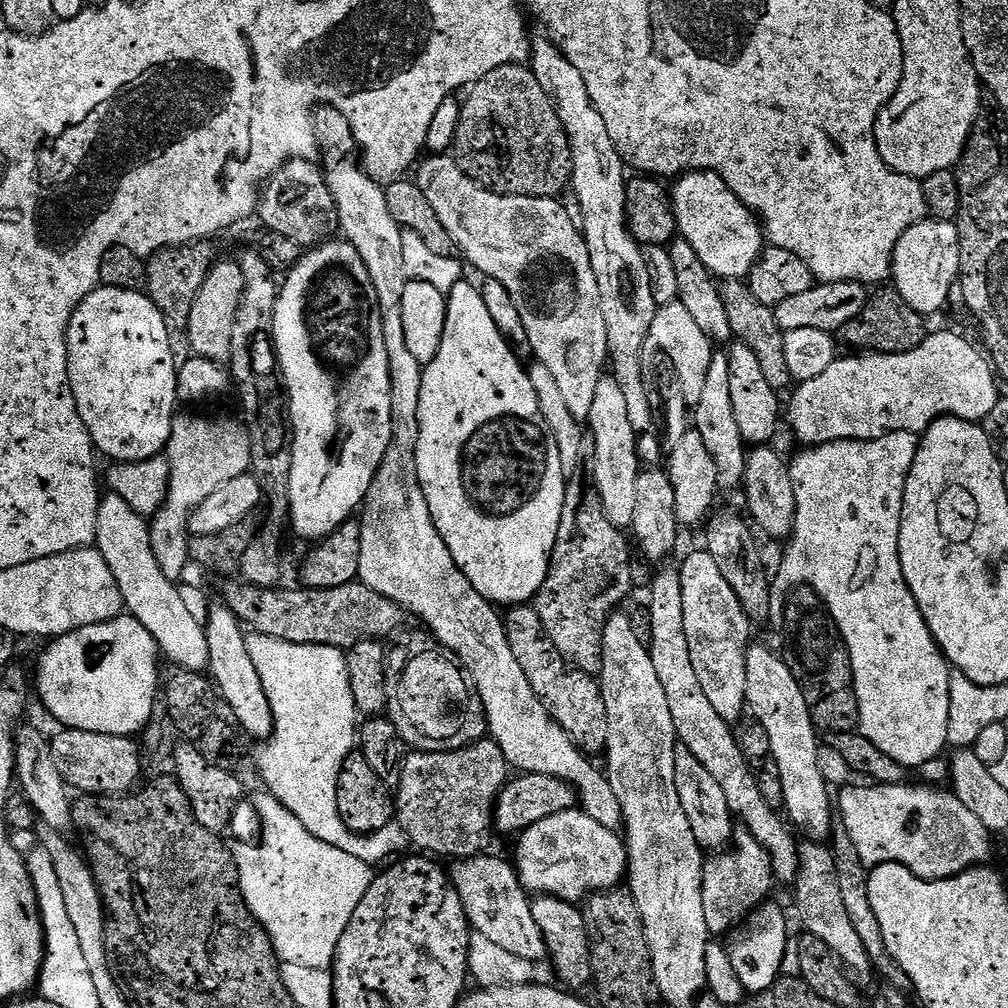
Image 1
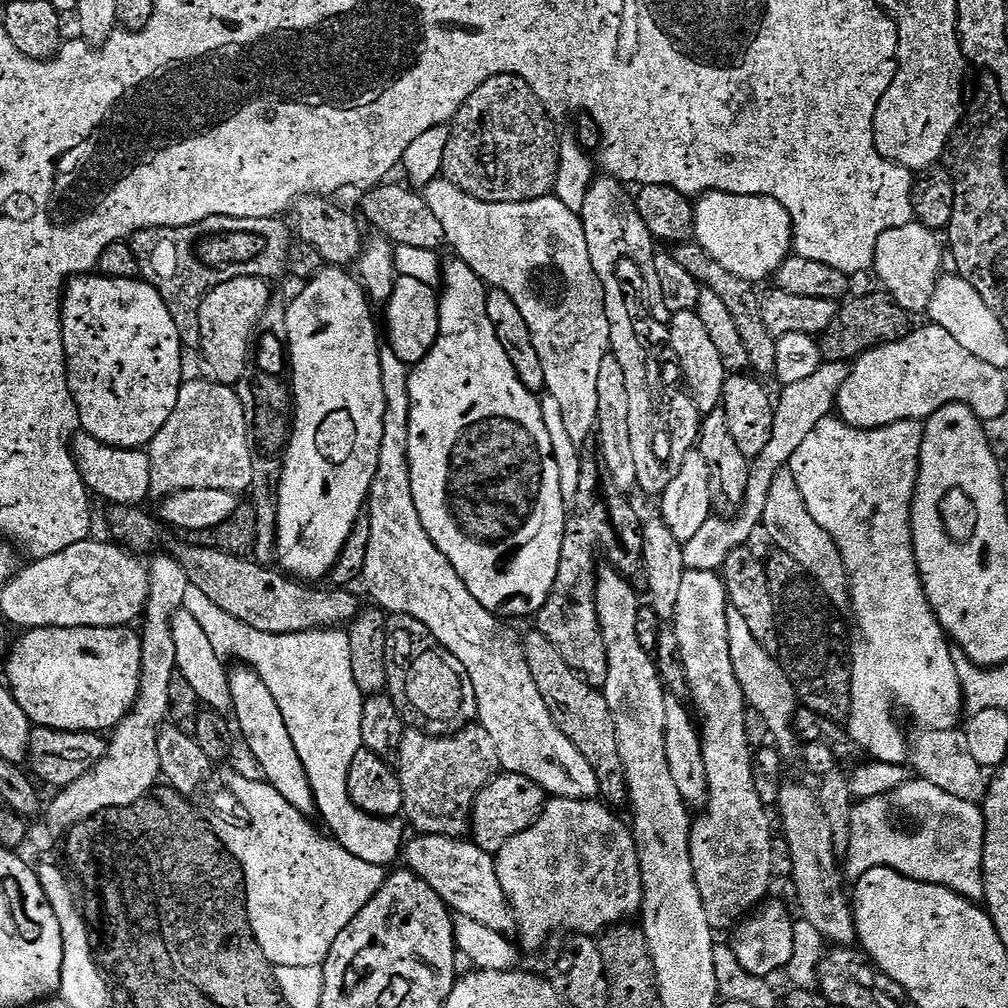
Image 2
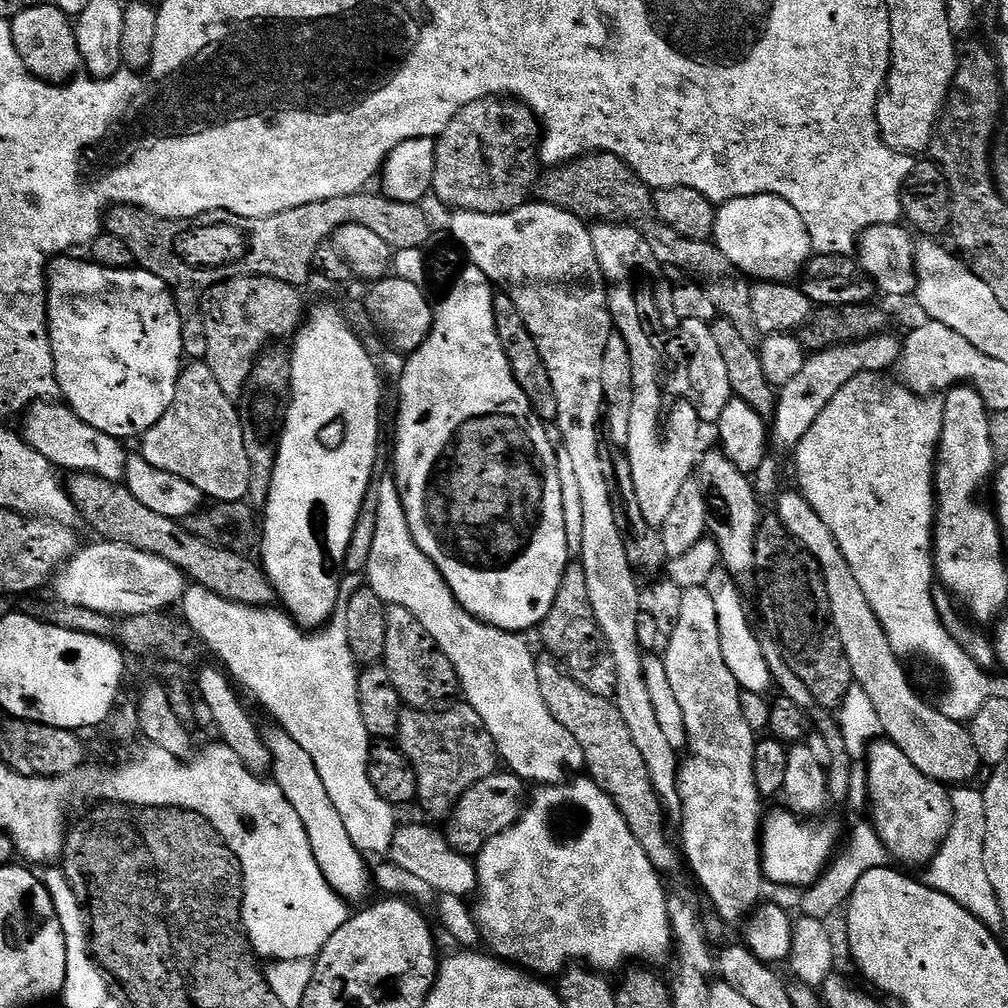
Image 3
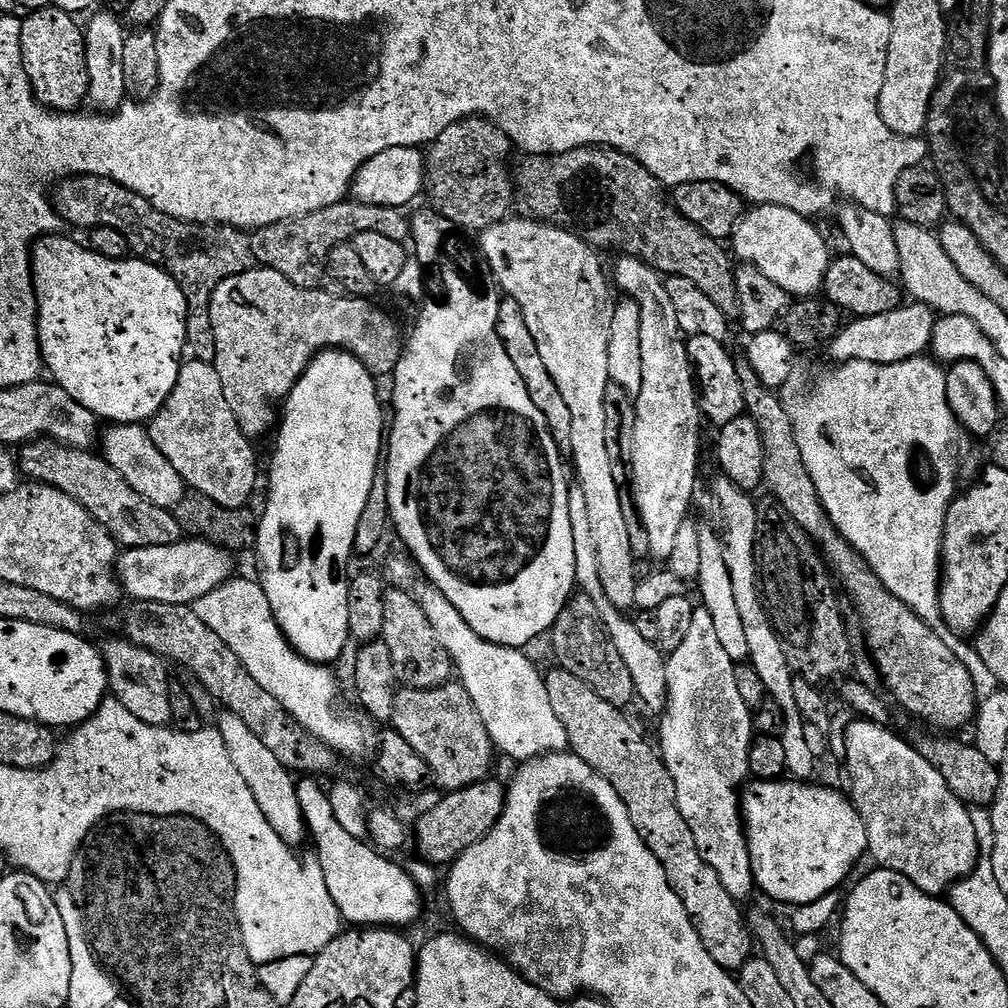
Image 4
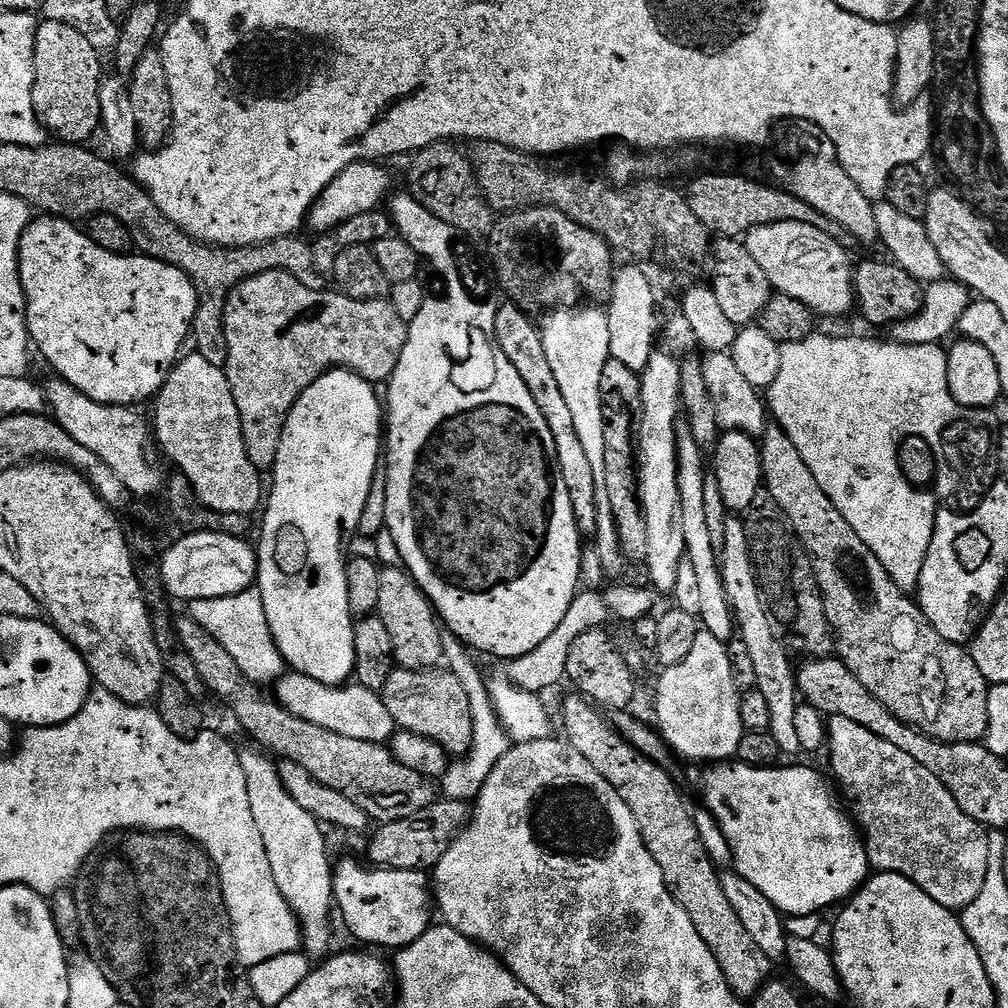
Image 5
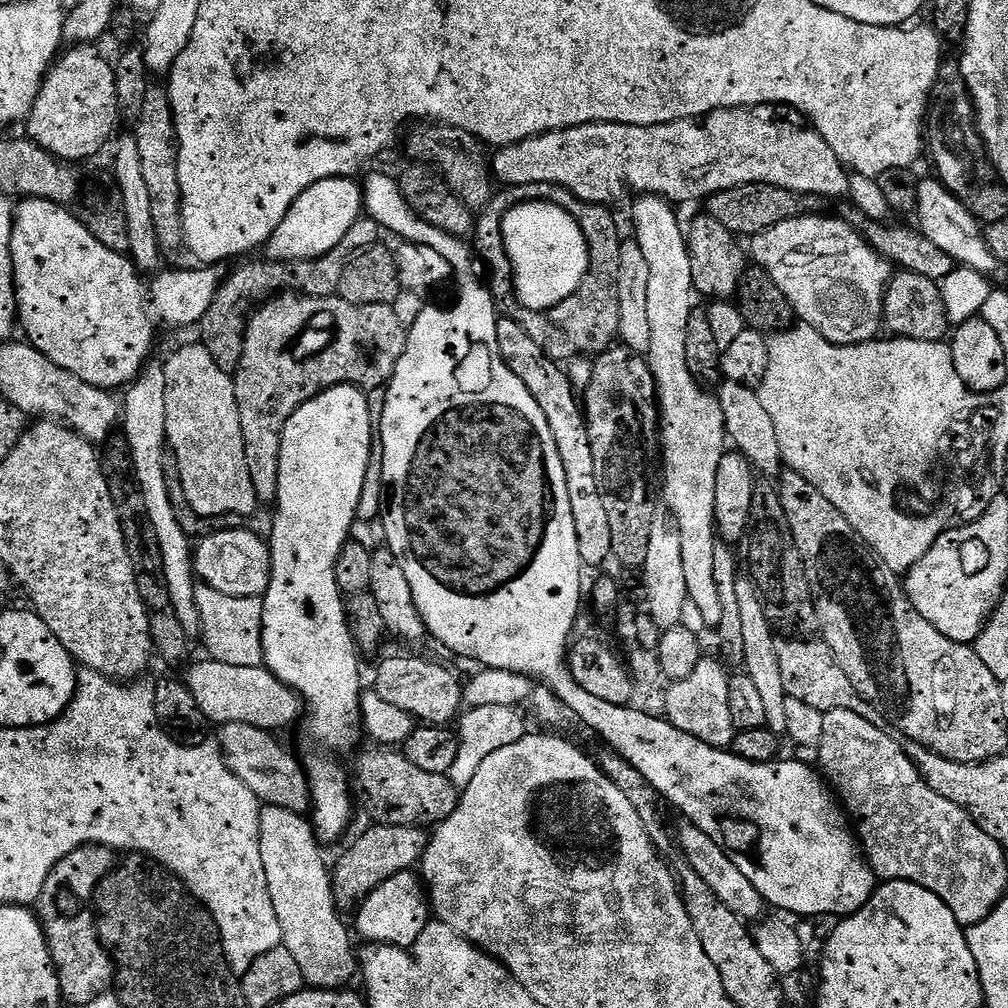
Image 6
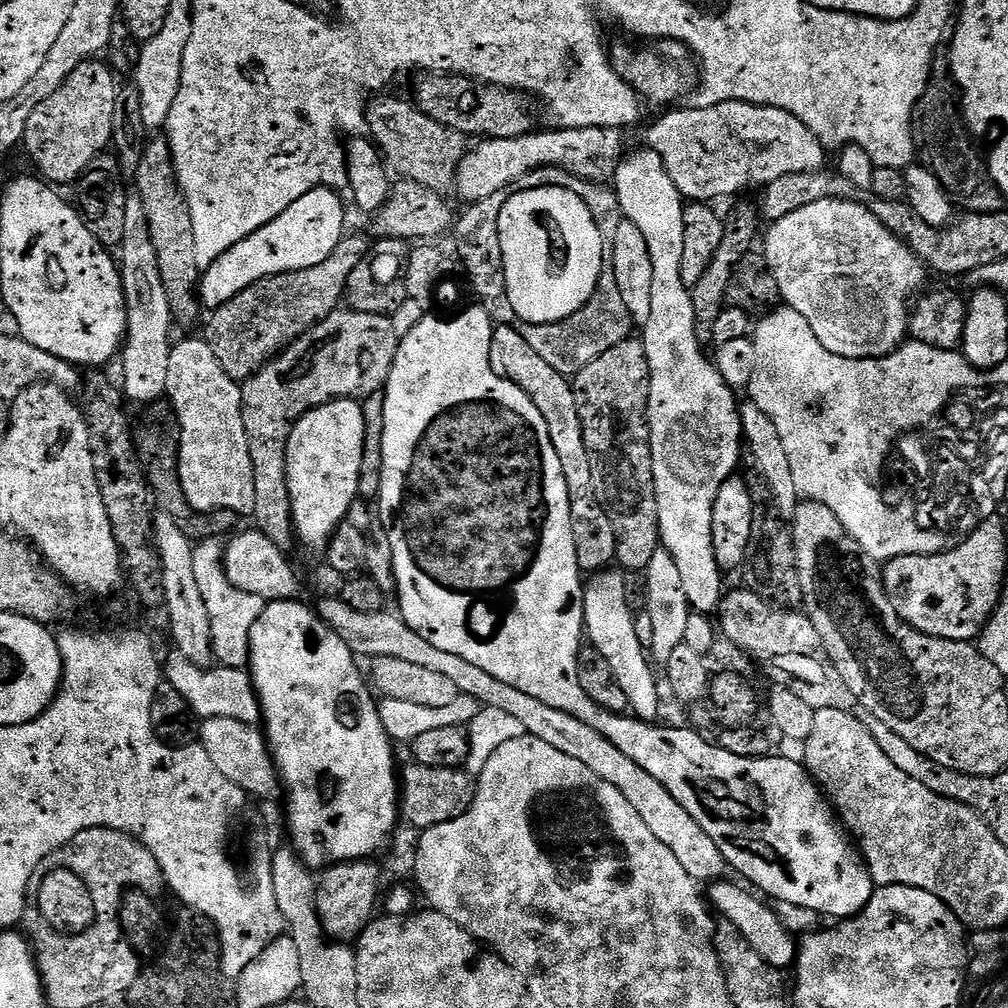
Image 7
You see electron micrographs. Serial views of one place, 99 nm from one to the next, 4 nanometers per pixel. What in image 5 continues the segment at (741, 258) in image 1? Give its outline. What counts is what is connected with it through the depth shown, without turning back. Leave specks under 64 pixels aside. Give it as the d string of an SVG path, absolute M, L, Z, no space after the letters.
M778 222L758 226L748 233L746 243L754 262L766 270L773 289L779 295L798 298L817 317L844 316L853 311L856 290L852 287L853 261L848 261L849 249L830 234L822 234L802 222Z

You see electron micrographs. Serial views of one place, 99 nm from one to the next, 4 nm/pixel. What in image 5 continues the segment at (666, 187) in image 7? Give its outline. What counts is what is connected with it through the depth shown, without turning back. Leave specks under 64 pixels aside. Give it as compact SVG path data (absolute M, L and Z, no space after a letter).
M688 430L681 431L676 437L676 461L678 462L678 490L682 498L682 531L686 533L686 558L690 566L694 566L694 574L698 577L702 610L699 621L703 631L714 634L714 638L729 641L734 636L732 607L726 598L724 583L720 577L720 561L718 553L710 539L710 530L706 526L706 513L702 498L702 482L706 471L706 454L694 442Z

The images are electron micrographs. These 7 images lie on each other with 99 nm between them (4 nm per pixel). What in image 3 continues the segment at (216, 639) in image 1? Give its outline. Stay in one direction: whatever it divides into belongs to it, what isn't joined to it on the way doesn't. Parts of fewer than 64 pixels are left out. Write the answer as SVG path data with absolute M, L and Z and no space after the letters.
M279 726L264 728L262 735L264 742L272 755L271 779L286 794L286 802L294 806L298 818L302 818L302 830L306 830L306 838L310 838L310 850L314 850L314 862L318 862L318 870L322 870L322 878L346 902L360 900L370 888L369 861L365 853L359 852L350 842L350 834L346 834L346 826L342 826L342 818L330 799L326 785L318 775L318 766L314 766L314 758L286 734L286 730Z

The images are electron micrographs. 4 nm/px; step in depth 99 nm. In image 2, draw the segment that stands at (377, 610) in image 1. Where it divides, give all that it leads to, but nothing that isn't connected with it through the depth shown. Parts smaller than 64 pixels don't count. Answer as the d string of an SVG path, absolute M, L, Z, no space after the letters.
M187 542L181 544L174 560L182 566L182 570L186 570L189 585L202 590L202 594L206 594L214 606L238 618L245 629L286 634L308 632L311 628L334 628L347 625L362 607L361 601L356 601L355 594L348 592L352 590L336 586L331 589L333 592L323 592L320 586L305 586L299 580L289 578L283 571L258 564L251 558Z

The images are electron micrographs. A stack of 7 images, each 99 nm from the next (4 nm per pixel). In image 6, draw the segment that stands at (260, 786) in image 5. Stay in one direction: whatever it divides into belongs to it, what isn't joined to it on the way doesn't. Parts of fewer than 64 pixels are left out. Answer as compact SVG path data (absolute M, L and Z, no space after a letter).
M269 804L260 809L260 849L262 866L266 870L266 886L270 890L270 902L274 902L274 914L278 914L278 926L282 926L282 946L294 954L298 970L309 988L339 988L358 972L358 956L352 952L350 928L343 924L341 913L332 897L332 877L329 865L324 865L321 845L316 839L316 830L301 813L282 810Z

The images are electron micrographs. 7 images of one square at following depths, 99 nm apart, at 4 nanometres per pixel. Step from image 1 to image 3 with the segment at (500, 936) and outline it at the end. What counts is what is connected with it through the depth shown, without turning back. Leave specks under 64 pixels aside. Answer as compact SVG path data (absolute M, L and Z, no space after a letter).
M401 823L397 827L390 841L390 860L391 863L402 866L402 870L422 878L422 882L428 883L440 896L468 898L477 891L475 863L462 853L455 852L449 846L447 835L443 831L435 832L424 824Z

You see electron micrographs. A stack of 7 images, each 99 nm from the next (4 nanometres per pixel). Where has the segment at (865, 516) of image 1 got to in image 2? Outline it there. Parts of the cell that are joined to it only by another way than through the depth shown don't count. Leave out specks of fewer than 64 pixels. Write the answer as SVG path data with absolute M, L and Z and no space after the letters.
M828 415L818 422L814 430L803 440L802 446L794 451L790 467L794 474L794 482L798 482L798 490L802 490L806 507L811 517L826 530L827 534L837 543L841 551L842 560L845 562L849 576L849 590L851 592L850 612L856 615L856 628L860 631L860 640L864 645L853 651L850 656L852 666L852 715L846 721L849 736L856 743L857 749L869 752L868 756L873 761L882 763L903 764L909 759L909 737L896 725L892 717L892 703L901 704L906 711L912 712L912 716L920 726L932 730L950 730L961 723L962 713L965 711L962 686L959 684L958 673L955 670L954 661L951 658L950 641L944 635L944 628L938 622L934 610L924 593L924 587L920 581L920 571L914 558L914 546L912 545L912 499L916 493L916 479L920 469L920 451L922 450L922 438L924 437L924 425L918 420L902 420L894 422L885 428L852 428L835 415Z

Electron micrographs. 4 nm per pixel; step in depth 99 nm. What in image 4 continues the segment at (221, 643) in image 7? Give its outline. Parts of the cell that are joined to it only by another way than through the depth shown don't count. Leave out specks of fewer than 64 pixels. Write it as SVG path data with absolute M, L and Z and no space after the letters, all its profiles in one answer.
M230 579L210 590L210 594L198 598L194 607L198 618L202 618L202 622L206 622L206 626L210 626L210 630L214 630L214 634L218 634L234 654L238 654L238 662L242 662L250 678L254 678L262 690L274 694L304 731L341 757L363 754L364 732L354 717L347 716L340 709L340 684L332 673L333 669L316 664L293 650L282 634L274 610L270 610L270 598L266 598L266 590L259 582L255 579Z

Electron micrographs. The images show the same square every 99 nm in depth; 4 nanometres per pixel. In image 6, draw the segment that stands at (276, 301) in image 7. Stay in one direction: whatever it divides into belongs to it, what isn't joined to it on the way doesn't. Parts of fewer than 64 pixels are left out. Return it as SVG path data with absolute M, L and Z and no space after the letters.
M361 218L354 222L354 226L350 226L346 238L342 238L342 242L338 242L338 246L334 246L334 250L330 250L322 258L317 260L302 260L297 262L277 262L267 258L261 260L252 260L256 258L248 258L240 264L232 273L223 277L218 294L214 298L214 302L210 302L210 310L206 310L206 314L200 320L198 325L199 343L210 354L210 358L214 358L214 362L218 362L218 366L222 366L222 370L231 373L235 369L236 363L240 360L242 354L242 325L245 323L246 317L253 311L254 306L282 292L298 292L301 296L334 296L338 293L338 282L342 278L342 270L346 261L368 248L375 248L381 243L382 229L378 222Z

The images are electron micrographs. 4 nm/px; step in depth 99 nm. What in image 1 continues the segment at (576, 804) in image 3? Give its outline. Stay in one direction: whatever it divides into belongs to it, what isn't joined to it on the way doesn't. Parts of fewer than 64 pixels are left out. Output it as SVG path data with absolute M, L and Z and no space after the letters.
M579 807L562 810L560 814L550 814L542 822L534 822L526 831L519 833L520 845L516 848L514 867L520 877L520 885L529 894L557 896L573 902L587 901L593 892L604 892L617 887L625 879L628 870L628 846L625 837L617 829L594 822L590 814Z

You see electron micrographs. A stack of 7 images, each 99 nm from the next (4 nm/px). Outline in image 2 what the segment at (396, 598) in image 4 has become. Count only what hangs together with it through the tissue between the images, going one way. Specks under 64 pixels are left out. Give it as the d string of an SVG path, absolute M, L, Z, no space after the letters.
M394 612L386 626L386 695L396 703L396 709L408 728L442 736L467 728L477 719L478 702L474 682L466 674L462 662L410 614Z

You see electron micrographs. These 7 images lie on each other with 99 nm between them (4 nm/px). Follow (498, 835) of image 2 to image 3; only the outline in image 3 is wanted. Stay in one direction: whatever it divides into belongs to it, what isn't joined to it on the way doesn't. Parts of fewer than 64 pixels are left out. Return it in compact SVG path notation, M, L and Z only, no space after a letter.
M497 770L491 776L482 778L482 782L474 782L466 794L454 806L452 813L446 817L446 835L448 844L455 852L475 858L479 856L482 846L490 842L498 834L505 832L514 822L519 820L526 807L525 781L507 770Z

